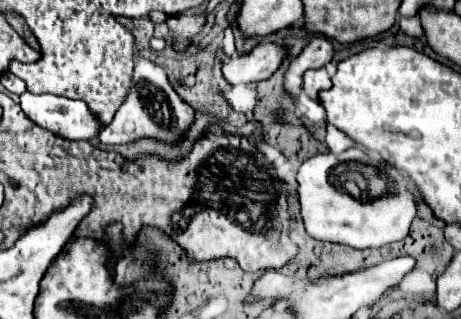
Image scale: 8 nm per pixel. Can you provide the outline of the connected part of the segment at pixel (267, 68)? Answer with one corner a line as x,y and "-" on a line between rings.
259,44
249,54
229,60
221,72
229,84
249,84
269,78
281,64
285,50
277,44

